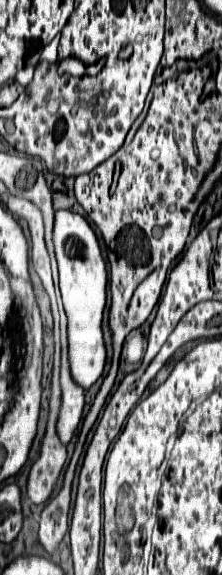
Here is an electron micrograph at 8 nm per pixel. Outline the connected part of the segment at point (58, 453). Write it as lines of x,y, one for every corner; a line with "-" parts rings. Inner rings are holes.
51,408
47,434
41,446
41,456
31,466
31,472
29,472
27,496
33,504
45,504
51,498
57,478
61,476
61,470
67,462
67,448
65,444
61,444
57,436
57,414
59,414
59,408

